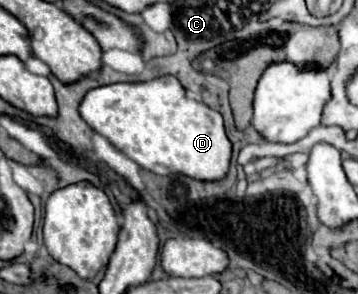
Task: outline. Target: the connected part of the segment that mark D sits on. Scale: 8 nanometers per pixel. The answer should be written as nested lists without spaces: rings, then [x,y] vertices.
[[[163,75],[143,83],[111,83],[89,89],[79,103],[79,115],[95,133],[103,135],[113,147],[123,151],[131,161],[151,173],[181,173],[199,181],[215,181],[223,179],[229,169],[231,141],[225,135],[221,113],[195,99],[187,99],[183,85],[173,75]]]

